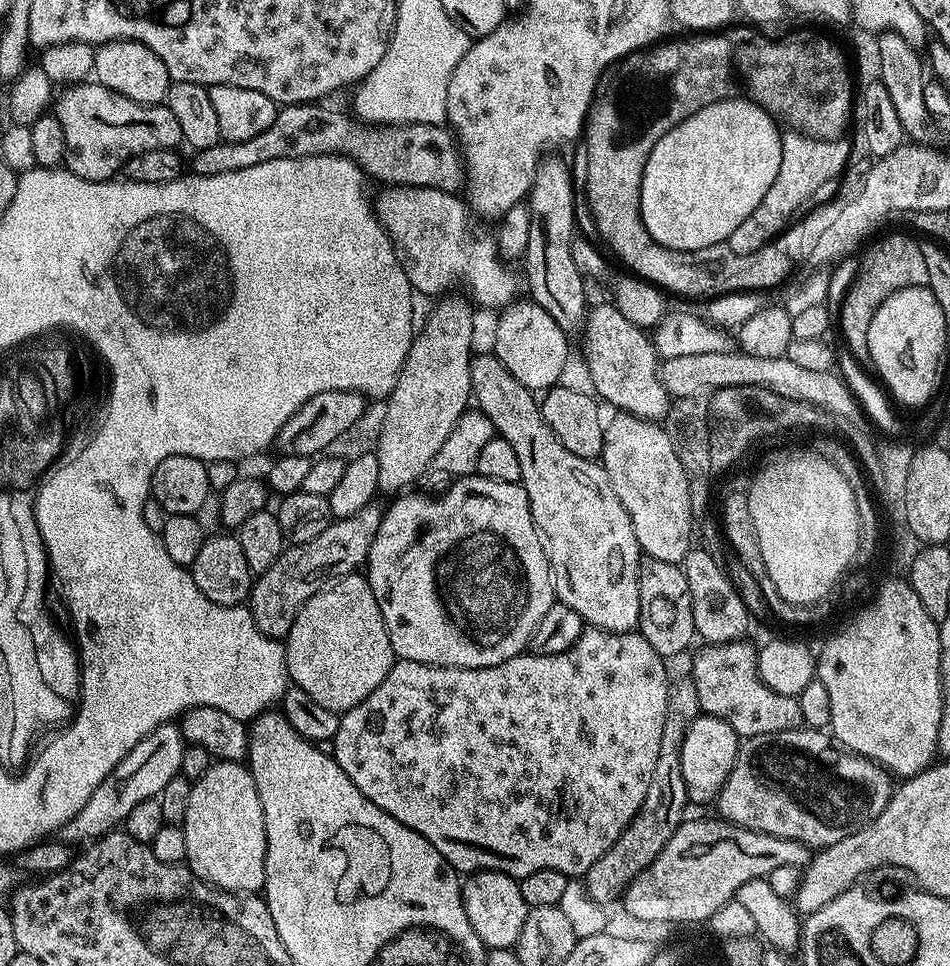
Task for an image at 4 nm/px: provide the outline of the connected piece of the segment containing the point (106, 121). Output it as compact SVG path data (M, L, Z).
M85 82L82 84L73 84L65 87L64 92L55 97L54 100L54 115L61 120L62 130L65 134L65 146L67 148L66 166L74 174L78 174L87 180L110 180L113 179L123 169L124 163L130 158L134 158L138 154L142 154L146 150L158 150L159 148L174 148L181 147L184 135L182 129L178 126L178 118L174 118L174 114L164 104L139 104L130 98L126 98L122 94L118 94L114 90L110 90L106 86L97 84L95 82Z

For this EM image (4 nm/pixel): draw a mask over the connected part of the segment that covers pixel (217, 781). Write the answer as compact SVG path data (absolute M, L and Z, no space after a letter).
M216 760L201 773L190 790L190 806L186 806L183 822L186 838L186 861L192 873L225 892L252 894L264 883L264 815L262 802L256 797L256 783L243 763Z

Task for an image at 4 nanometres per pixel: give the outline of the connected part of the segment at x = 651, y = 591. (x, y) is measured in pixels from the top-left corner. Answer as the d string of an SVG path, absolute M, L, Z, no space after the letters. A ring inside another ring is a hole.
M651 558L641 559L638 578L638 602L640 603L640 635L654 646L659 656L671 658L684 652L697 639L694 626L694 606L690 602L690 582L686 582L683 567Z

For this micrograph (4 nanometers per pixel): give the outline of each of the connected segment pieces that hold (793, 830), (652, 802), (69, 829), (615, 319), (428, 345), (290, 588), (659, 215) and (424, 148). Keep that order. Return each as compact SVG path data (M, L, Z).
M801 726L794 730L786 730L785 732L758 734L757 736L747 737L740 745L734 766L730 770L730 774L726 778L719 796L714 801L714 808L720 811L717 813L723 819L728 820L732 824L740 824L743 828L758 830L759 832L769 832L775 836L785 836L791 840L801 840L809 848L819 850L830 846L834 842L842 842L842 838L846 838L850 834L862 830L870 821L878 818L878 814L882 814L882 810L890 802L893 791L894 780L887 768L881 768L873 760L867 760L864 756L857 756L855 752L849 752L847 748L838 746L835 739L827 731Z
M684 674L671 681L668 685L666 698L666 722L662 722L662 746L658 750L658 763L654 765L654 778L650 778L650 790L646 790L646 798L638 810L638 814L622 830L618 842L590 866L582 879L586 890L592 898L605 906L611 905L612 899L619 897L629 882L646 866L658 858L658 854L670 842L674 830L684 823L686 813L684 807L689 807L690 801L686 794L686 782L682 782L682 758L680 747L682 738L686 738L686 730L690 730L690 722L701 715L698 702L698 689L691 675Z
M176 722L158 724L144 733L142 742L126 754L106 778L86 798L86 806L74 814L68 822L62 825L58 830L58 836L61 841L69 846L76 844L83 845L85 842L99 840L100 837L108 832L119 829L120 824L139 804L144 804L148 799L159 797L161 790L170 782L170 778L181 775L180 767L182 766L182 754L186 741L180 732L180 725Z
M615 303L600 304L589 311L582 329L584 336L584 360L588 363L588 376L592 379L595 395L605 404L613 404L613 409L629 412L643 420L663 421L668 415L670 395L661 380L661 357L656 353L653 337L645 329L634 326L630 318L622 318Z
M444 298L432 312L432 317L424 324L424 329L419 329L418 335L413 339L408 360L404 364L396 384L392 387L387 397L388 409L384 412L384 429L380 432L380 441L374 445L374 451L378 458L378 486L380 492L399 493L407 484L412 484L420 475L427 473L432 468L434 454L450 438L454 426L460 421L461 416L469 411L472 395L472 331L476 324L472 321L473 305L467 299L452 300L456 298Z
M373 502L362 506L356 516L333 519L332 524L326 526L322 534L318 534L318 538L285 547L274 566L255 577L250 593L250 607L254 622L258 630L262 630L262 634L287 637L290 626L294 626L294 618L298 618L298 610L302 610L304 603L315 592L332 581L339 580L342 576L351 576L365 567L368 551L384 517L381 505L378 505L379 503Z
M729 98L714 102L710 106L702 106L696 114L690 114L690 118L678 122L678 126L674 126L674 130L662 134L662 138L658 138L654 150L650 150L650 158L646 158L646 166L642 174L640 217L650 238L654 238L662 246L683 252L706 250L707 248L715 249L716 244L723 245L728 241L734 234L734 230L738 230L738 226L742 226L742 222L746 222L746 218L750 218L750 214L754 214L754 210L758 210L756 200L760 200L760 196L764 196L764 188L768 188L768 184L772 184L772 176L776 176L776 164L780 164L780 140L776 140L776 120L768 108L755 99L747 99Z
M320 102L311 104L285 104L279 109L274 118L274 122L270 122L270 126L266 126L266 130L262 130L262 134L258 134L255 138L246 138L246 142L230 142L229 140L221 140L220 143L210 146L209 148L199 149L195 153L196 156L190 160L190 168L195 175L198 176L213 176L214 174L230 174L230 170L246 170L246 166L259 166L262 162L274 162L274 158L298 158L299 156L329 156L331 154L343 154L351 157L356 161L369 177L377 176L380 180L388 180L389 185L395 186L398 184L406 184L408 186L418 186L419 188L440 188L443 192L456 192L457 189L465 183L466 173L464 171L464 158L460 151L460 145L457 137L453 135L447 127L439 124L385 124L377 126L374 124L366 124L363 120L355 115L347 116L344 112L335 112L332 108L323 108L325 105Z

